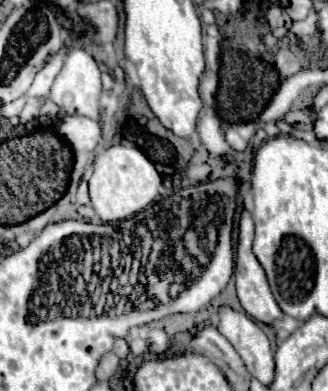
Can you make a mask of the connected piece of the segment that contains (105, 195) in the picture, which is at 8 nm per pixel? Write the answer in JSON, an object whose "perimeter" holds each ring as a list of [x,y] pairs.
{"perimeter":[[[110,146],[94,162],[90,178],[90,200],[102,222],[116,222],[148,209],[160,200],[162,178],[154,164],[136,146]]]}

